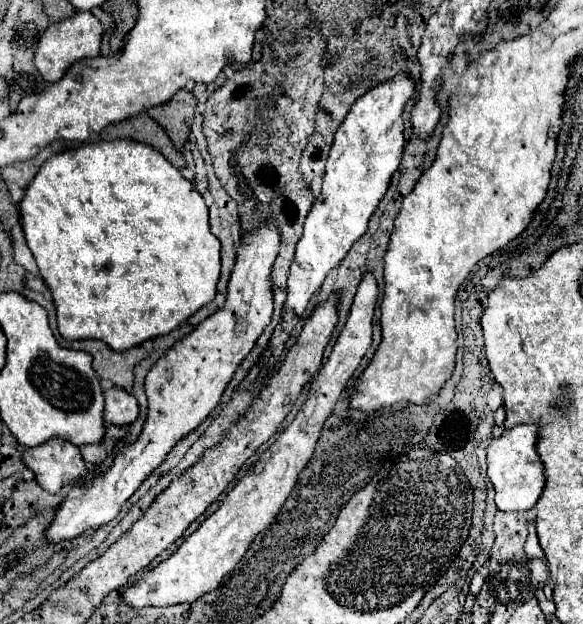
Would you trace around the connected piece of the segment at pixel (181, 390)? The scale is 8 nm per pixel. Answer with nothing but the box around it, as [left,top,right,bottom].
[45,224,279,542]

